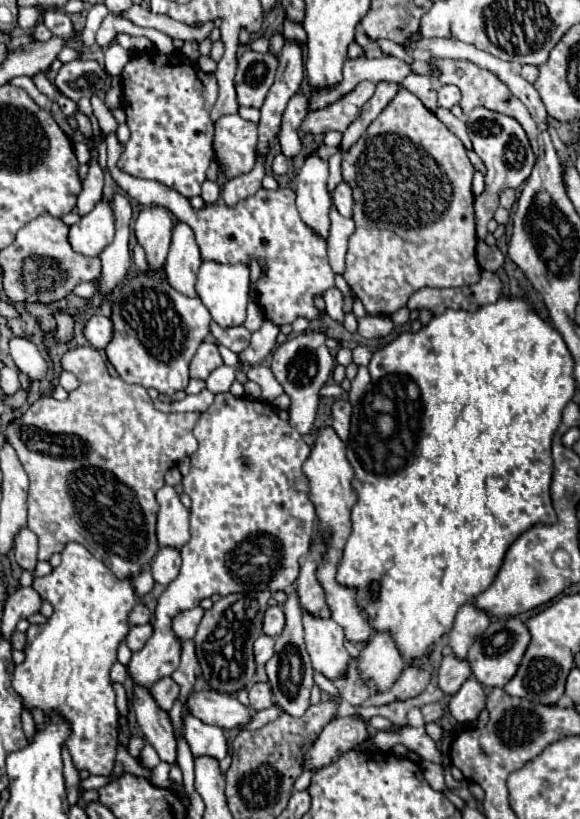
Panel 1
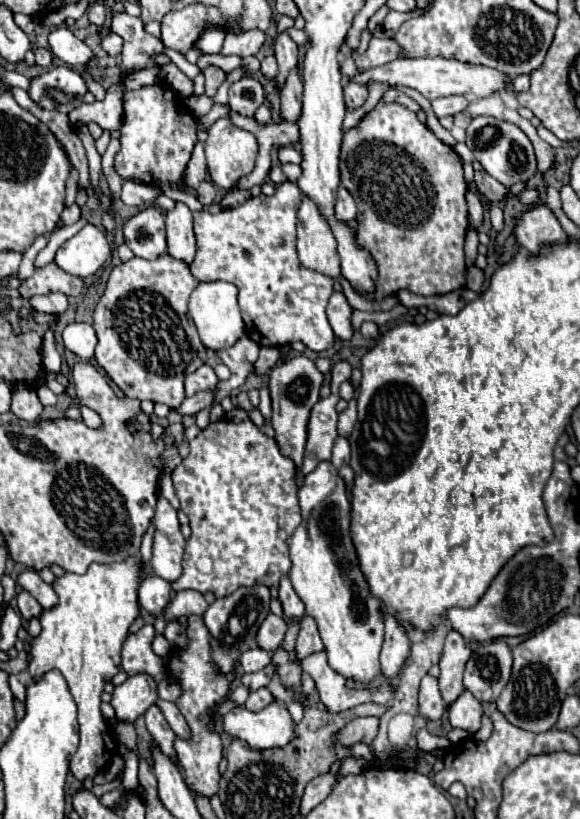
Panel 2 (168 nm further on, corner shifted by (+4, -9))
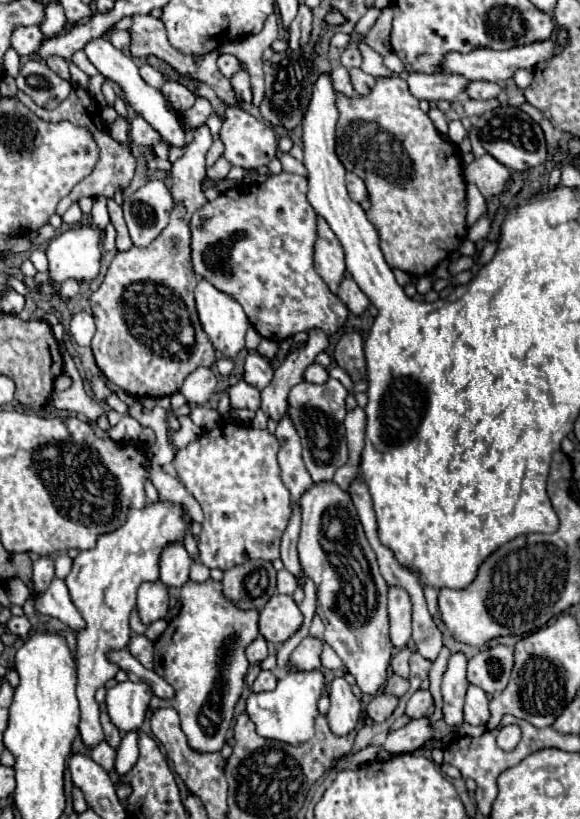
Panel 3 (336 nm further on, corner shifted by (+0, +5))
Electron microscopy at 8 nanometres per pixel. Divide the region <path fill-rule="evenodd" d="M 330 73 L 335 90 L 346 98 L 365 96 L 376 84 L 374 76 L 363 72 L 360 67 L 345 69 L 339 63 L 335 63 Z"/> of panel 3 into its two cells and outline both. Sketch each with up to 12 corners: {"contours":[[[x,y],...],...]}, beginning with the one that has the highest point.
{"contours":[[[339,63],[333,64],[331,79],[338,94],[357,96],[350,85],[350,74]],[[360,67],[348,68],[357,96],[369,94],[376,79]]]}

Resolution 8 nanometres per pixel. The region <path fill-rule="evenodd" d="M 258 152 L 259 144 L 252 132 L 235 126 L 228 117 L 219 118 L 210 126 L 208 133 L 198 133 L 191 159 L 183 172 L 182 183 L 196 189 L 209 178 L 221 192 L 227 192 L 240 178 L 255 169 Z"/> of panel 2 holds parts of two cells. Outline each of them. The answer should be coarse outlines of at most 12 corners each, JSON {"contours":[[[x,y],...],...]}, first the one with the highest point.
{"contours":[[[228,117],[210,126],[210,181],[227,192],[255,169],[259,144]],[[200,131],[182,183],[198,188],[209,178],[204,152],[207,133]]]}

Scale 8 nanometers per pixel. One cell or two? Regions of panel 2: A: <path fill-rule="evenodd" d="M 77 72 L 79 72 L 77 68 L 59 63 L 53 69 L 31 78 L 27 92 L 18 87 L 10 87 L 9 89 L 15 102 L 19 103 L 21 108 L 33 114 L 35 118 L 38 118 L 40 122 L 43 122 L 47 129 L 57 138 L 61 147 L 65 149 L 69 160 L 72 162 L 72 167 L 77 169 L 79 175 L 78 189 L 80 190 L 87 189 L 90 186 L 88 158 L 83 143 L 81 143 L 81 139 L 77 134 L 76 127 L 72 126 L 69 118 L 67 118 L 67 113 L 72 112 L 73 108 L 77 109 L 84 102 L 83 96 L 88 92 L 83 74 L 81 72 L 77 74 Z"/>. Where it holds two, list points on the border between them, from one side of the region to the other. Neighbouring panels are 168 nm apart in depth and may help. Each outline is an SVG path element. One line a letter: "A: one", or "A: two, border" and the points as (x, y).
A: two, border (27, 92), (28, 97), (36, 105), (45, 109), (54, 109), (66, 113)

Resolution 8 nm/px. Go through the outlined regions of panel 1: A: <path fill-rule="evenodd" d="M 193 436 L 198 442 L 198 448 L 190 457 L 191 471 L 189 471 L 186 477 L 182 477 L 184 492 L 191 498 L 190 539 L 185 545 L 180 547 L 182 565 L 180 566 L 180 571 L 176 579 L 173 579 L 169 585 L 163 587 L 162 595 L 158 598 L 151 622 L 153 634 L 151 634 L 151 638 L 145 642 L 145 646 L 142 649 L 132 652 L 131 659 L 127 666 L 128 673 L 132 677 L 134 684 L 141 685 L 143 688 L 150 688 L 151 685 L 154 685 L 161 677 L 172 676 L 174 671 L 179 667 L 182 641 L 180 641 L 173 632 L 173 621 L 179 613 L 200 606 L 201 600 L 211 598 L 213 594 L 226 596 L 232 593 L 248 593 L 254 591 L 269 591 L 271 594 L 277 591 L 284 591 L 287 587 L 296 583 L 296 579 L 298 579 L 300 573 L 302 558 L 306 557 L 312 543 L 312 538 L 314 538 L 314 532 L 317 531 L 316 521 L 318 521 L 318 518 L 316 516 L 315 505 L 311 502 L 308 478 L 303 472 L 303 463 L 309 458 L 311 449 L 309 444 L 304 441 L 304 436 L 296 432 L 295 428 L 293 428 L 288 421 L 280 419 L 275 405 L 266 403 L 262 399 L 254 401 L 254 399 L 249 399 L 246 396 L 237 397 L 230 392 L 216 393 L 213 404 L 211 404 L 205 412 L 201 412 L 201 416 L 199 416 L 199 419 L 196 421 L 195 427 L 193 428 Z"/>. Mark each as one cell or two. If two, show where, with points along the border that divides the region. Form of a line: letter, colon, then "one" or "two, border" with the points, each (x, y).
A: one

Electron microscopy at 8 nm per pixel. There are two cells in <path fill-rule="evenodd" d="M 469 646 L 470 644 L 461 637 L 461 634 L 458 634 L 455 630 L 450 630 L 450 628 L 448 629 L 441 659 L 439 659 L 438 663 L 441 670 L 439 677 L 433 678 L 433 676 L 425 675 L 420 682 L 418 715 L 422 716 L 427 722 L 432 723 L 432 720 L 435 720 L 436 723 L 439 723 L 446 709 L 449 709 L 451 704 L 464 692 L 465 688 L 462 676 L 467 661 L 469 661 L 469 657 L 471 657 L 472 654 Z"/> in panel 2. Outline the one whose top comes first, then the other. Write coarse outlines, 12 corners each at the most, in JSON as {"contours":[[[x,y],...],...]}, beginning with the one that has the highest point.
{"contours":[[[448,629],[438,677],[446,709],[464,692],[472,650]],[[425,675],[418,693],[418,715],[439,723],[446,706],[438,678]]]}

